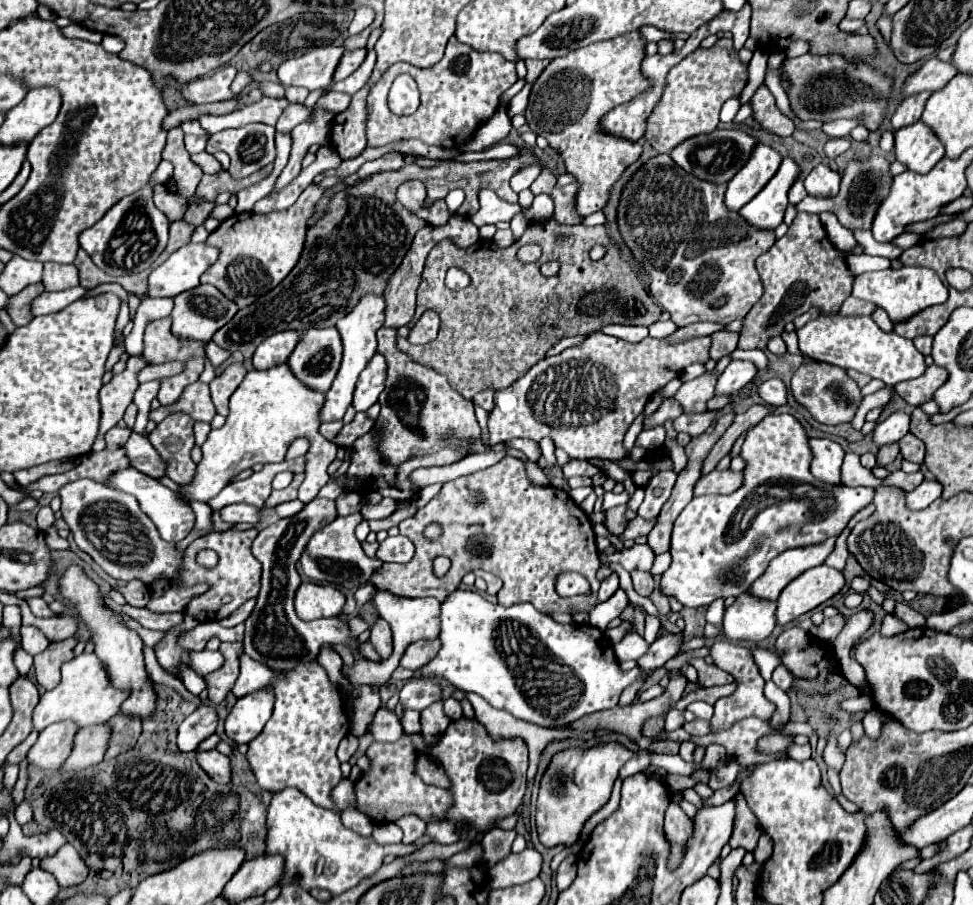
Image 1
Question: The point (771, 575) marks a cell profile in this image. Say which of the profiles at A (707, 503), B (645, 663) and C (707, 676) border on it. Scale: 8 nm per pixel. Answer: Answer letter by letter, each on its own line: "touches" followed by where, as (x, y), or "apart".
A: touches (784, 551)
B: apart
C: apart

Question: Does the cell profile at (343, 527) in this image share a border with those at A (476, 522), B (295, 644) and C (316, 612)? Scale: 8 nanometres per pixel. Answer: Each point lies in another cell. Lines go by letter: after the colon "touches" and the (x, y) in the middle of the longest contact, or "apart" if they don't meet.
A: touches (375, 571)
B: touches (314, 533)
C: touches (323, 583)

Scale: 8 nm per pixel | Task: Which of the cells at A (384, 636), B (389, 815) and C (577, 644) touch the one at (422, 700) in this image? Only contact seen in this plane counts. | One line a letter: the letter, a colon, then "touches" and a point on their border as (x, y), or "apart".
A: apart
B: touches (412, 709)
C: touches (432, 676)

